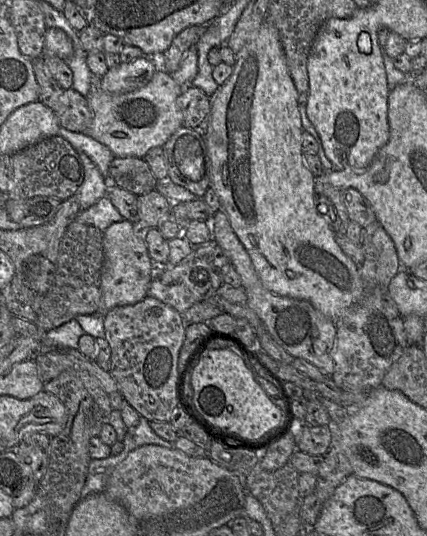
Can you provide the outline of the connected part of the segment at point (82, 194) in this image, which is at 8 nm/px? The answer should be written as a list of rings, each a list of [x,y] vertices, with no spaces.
[[[77,151],[84,168],[84,180],[75,194],[80,208],[85,210],[99,199],[107,196],[106,181],[92,160],[81,151]]]

